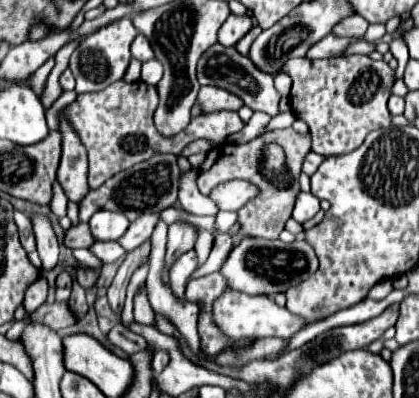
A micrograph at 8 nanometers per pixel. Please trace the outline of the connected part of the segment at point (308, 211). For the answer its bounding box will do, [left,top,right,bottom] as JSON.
[293,192,319,222]

